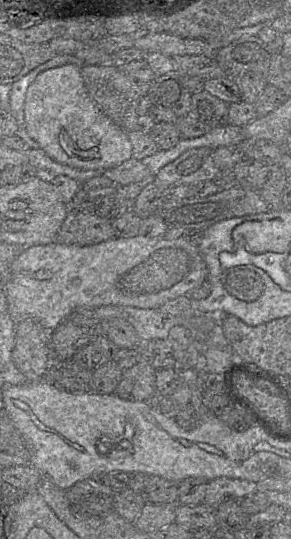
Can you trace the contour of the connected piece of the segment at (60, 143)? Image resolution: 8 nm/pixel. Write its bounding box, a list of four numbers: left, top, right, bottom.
[24,64,132,171]

